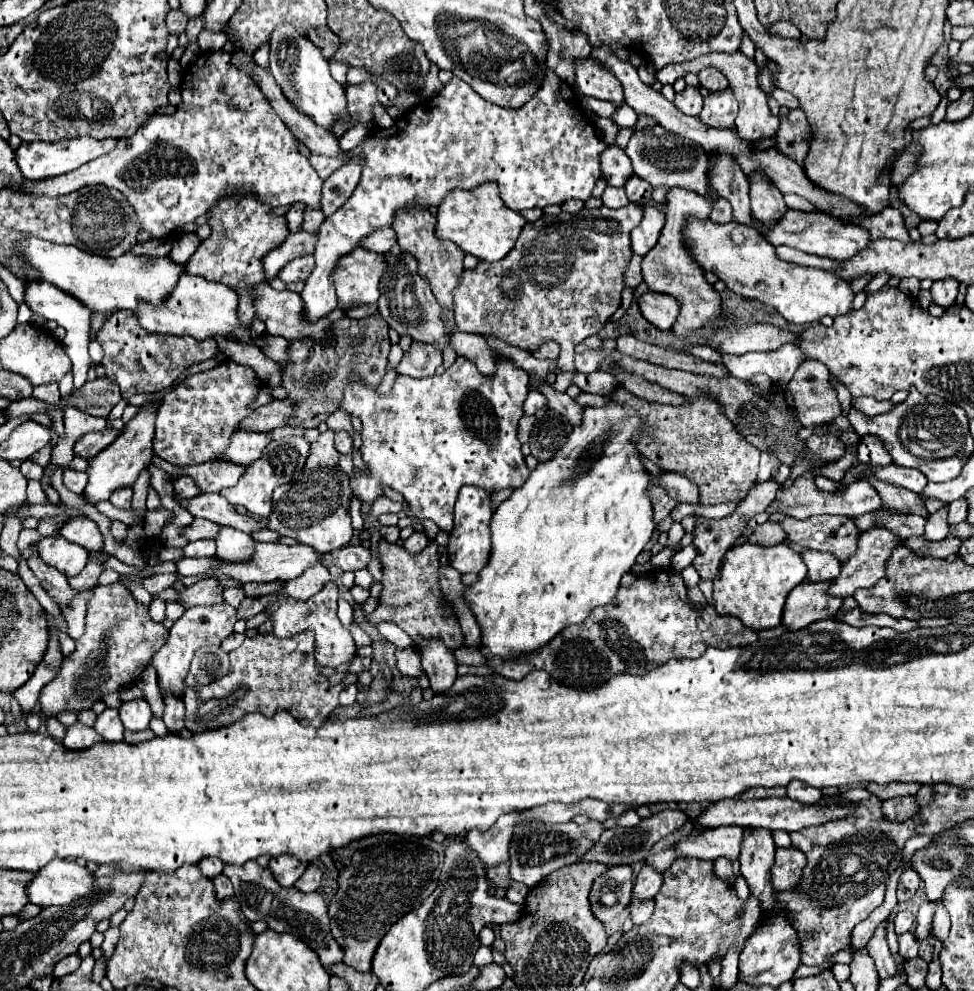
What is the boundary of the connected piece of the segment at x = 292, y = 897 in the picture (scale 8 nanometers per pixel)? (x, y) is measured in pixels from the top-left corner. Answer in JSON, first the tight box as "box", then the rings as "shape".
{"box":[224,861,342,969],"shape":[[[256,861],[244,863],[240,867],[224,865],[224,875],[232,879],[236,899],[242,907],[242,913],[248,921],[266,921],[272,931],[278,933],[292,933],[294,937],[302,939],[310,949],[314,949],[326,969],[330,969],[336,963],[342,963],[342,947],[336,943],[336,939],[330,935],[330,917],[328,907],[320,893],[302,893],[296,887],[280,887],[280,883],[274,879],[272,871],[268,867],[260,867]]]}

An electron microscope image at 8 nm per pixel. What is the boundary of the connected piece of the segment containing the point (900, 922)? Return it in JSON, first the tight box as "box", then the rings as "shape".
{"box":[894,911,914,935],"shape":[[[900,911],[900,913],[896,913],[896,917],[894,917],[894,925],[896,925],[896,933],[898,933],[898,935],[910,931],[910,929],[912,929],[912,923],[914,923],[914,917],[912,917],[910,911]]]}

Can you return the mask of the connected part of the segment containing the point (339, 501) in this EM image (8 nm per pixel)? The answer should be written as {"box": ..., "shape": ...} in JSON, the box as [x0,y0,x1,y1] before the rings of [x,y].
{"box":[268,431,352,553],"shape":[[[334,431],[320,433],[320,439],[312,443],[310,457],[298,481],[286,483],[274,491],[272,497],[272,513],[268,517],[268,529],[292,537],[298,543],[310,545],[320,553],[328,553],[334,549],[342,549],[352,539],[350,525],[350,499],[352,487],[350,479],[342,473],[338,459],[340,453],[334,447]]]}

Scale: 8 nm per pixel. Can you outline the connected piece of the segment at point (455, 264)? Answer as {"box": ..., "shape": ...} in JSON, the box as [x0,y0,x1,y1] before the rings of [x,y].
{"box":[394,211,464,309],"shape":[[[402,211],[402,215],[398,215],[398,219],[394,219],[394,231],[398,233],[400,249],[416,257],[418,275],[430,283],[432,293],[436,295],[438,303],[444,309],[454,309],[452,293],[460,285],[460,277],[464,271],[464,265],[462,265],[464,253],[454,243],[436,239],[434,223],[436,223],[436,219],[430,215],[430,211]]]}

